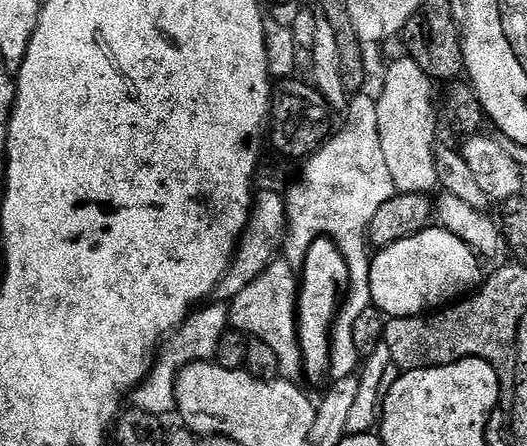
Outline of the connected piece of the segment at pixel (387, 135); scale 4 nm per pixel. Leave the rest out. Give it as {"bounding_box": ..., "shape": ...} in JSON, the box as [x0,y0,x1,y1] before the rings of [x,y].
{"bounding_box":[376,56,439,194],"shape":[[[402,56],[398,62],[389,66],[385,74],[385,83],[381,86],[381,94],[376,95],[377,119],[379,120],[379,144],[383,144],[383,156],[387,160],[387,168],[391,171],[391,180],[395,184],[397,194],[426,194],[438,189],[436,176],[436,160],[434,149],[438,145],[437,118],[439,122],[439,106],[433,103],[434,79],[429,78],[415,64],[415,60]]]}

